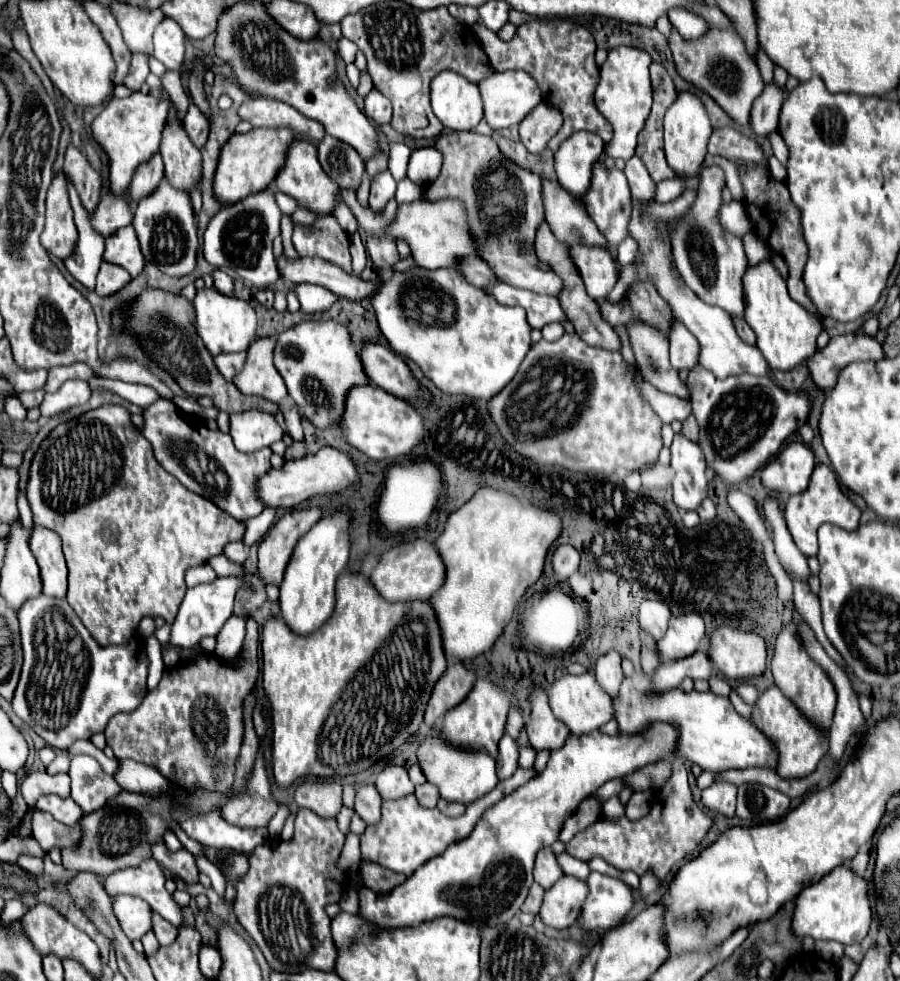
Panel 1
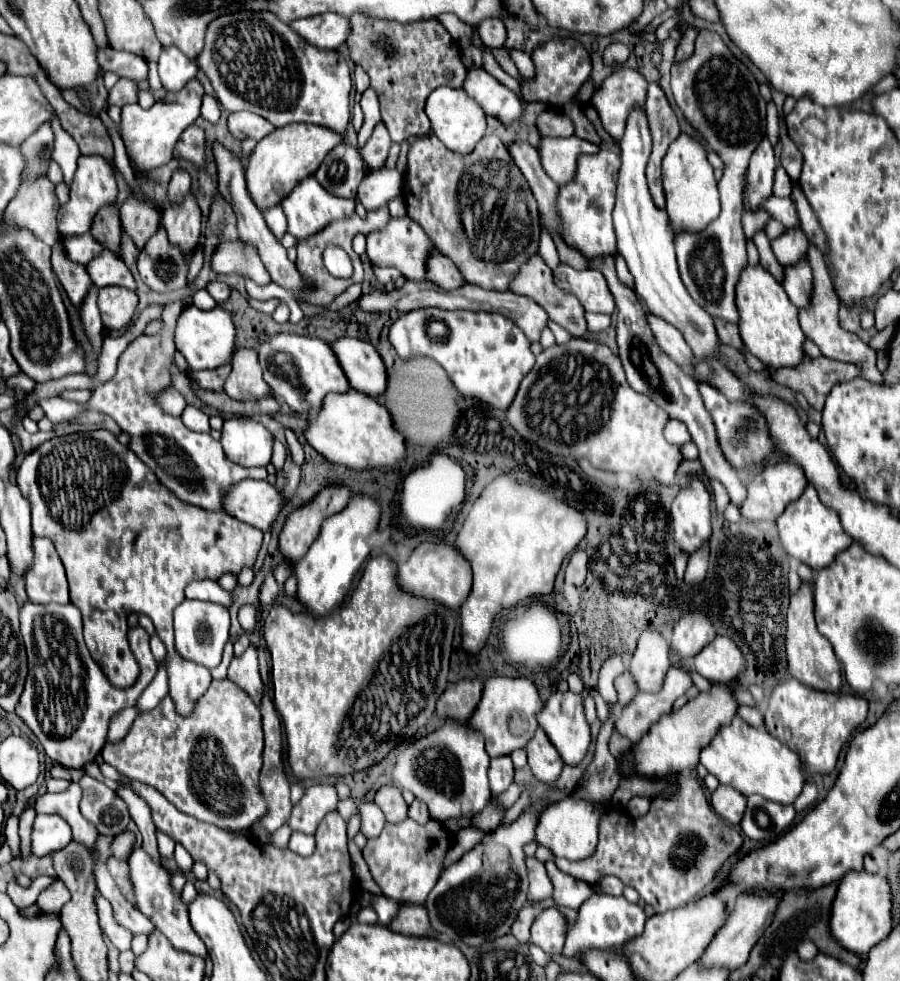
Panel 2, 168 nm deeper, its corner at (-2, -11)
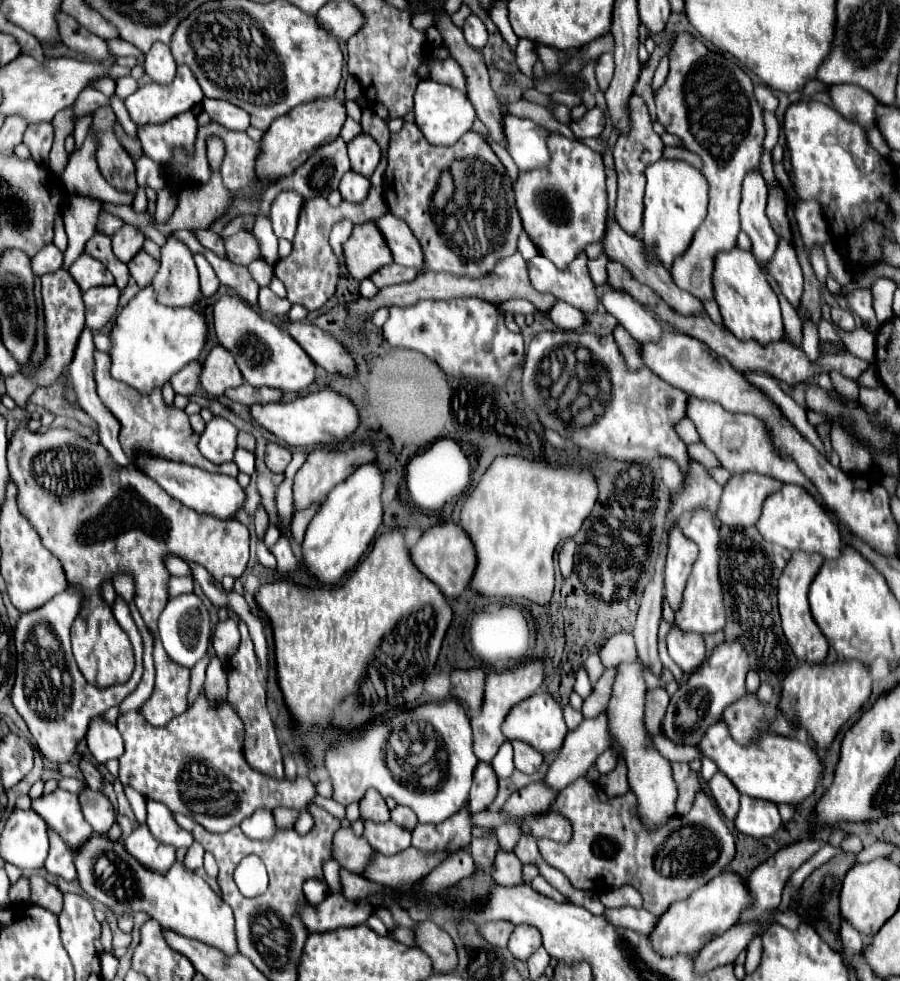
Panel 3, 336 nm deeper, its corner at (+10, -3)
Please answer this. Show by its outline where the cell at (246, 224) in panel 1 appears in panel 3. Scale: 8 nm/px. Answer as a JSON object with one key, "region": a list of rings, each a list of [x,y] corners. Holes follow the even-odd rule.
{"region":[[[252,261],[248,265],[248,271],[252,275],[252,279],[260,285],[260,287],[266,287],[272,279],[272,267],[266,263],[266,261]]]}

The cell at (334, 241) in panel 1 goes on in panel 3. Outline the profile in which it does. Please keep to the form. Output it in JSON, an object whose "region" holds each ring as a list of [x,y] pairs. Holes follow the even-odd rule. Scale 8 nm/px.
{"region":[[[380,185],[372,187],[370,195],[362,203],[342,201],[338,207],[332,207],[328,203],[328,199],[324,199],[324,197],[308,199],[302,207],[298,231],[292,241],[292,253],[286,259],[280,259],[274,267],[278,279],[286,287],[286,293],[288,293],[286,299],[290,303],[298,303],[310,311],[320,309],[336,293],[336,285],[340,281],[340,261],[328,243],[328,235],[330,235],[332,225],[342,219],[348,219],[352,223],[364,223],[370,219],[378,219],[386,213],[388,213],[388,207],[384,203],[384,193],[382,193]]]}

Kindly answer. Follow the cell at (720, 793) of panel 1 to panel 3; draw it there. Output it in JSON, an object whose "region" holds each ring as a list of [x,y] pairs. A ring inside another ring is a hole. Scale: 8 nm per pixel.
{"region":[[[716,773],[716,775],[708,781],[708,787],[710,787],[710,793],[712,793],[716,805],[718,805],[720,811],[724,813],[724,817],[726,817],[728,821],[734,821],[734,817],[736,817],[736,813],[738,813],[740,793],[738,793],[738,789],[732,785],[732,781],[728,781],[726,775]]]}

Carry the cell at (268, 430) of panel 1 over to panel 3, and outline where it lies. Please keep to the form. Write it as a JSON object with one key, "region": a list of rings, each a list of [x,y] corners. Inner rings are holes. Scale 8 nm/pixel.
{"region":[[[214,417],[210,423],[206,423],[204,433],[200,435],[198,449],[208,461],[220,465],[234,459],[234,451],[238,447],[236,437],[238,429],[228,419]]]}

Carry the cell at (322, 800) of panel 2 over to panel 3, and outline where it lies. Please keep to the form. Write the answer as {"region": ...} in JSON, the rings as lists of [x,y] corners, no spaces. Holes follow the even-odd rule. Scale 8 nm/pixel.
{"region":[[[204,689],[200,691],[194,705],[186,713],[172,719],[162,729],[148,725],[144,715],[140,715],[140,711],[128,711],[118,717],[118,731],[124,739],[124,753],[118,759],[120,761],[118,777],[122,785],[136,789],[146,799],[164,803],[174,813],[188,815],[208,831],[224,833],[240,825],[256,809],[274,811],[276,807],[286,807],[286,809],[302,811],[316,797],[316,785],[308,777],[298,777],[294,781],[288,779],[278,781],[248,767],[248,761],[244,759],[244,751],[242,751],[244,725],[240,723],[240,717],[236,715],[236,711],[232,711],[232,707],[228,707],[228,701],[220,701],[214,705],[206,697]]]}

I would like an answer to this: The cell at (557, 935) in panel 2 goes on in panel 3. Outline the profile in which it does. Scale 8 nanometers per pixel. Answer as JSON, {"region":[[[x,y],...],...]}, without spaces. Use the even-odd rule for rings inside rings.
{"region":[[[528,923],[516,927],[514,933],[510,935],[508,949],[512,951],[514,957],[518,957],[522,961],[526,961],[540,947],[542,947],[542,943],[540,943],[540,931],[536,931],[536,927],[532,927]]]}

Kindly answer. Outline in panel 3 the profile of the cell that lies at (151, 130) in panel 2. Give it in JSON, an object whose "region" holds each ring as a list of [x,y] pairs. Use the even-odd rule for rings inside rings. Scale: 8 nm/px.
{"region":[[[184,65],[178,67],[178,73],[176,73],[176,79],[170,83],[170,85],[158,85],[158,83],[148,83],[144,87],[140,87],[134,95],[126,97],[124,99],[124,105],[132,117],[132,121],[138,125],[138,127],[144,127],[144,125],[160,125],[160,123],[166,123],[170,121],[172,117],[184,113],[184,111],[190,111],[196,103],[200,103],[204,99],[204,93],[200,89],[200,85],[196,83],[192,71]]]}

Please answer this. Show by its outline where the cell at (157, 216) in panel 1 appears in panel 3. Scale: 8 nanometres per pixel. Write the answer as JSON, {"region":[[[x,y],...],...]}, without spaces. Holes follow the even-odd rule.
{"region":[[[144,249],[138,251],[136,257],[132,257],[132,259],[128,261],[130,275],[134,277],[134,281],[136,281],[140,287],[148,287],[148,285],[150,285],[150,281],[152,281],[152,277],[156,275],[158,267],[160,267],[160,261],[154,259],[154,257],[150,257]]]}

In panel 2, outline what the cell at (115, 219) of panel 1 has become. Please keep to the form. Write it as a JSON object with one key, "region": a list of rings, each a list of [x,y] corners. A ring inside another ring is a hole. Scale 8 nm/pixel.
{"region":[[[90,233],[74,235],[74,237],[68,235],[62,239],[62,247],[66,257],[78,265],[88,265],[96,255],[102,253],[100,243],[96,243],[96,239]]]}

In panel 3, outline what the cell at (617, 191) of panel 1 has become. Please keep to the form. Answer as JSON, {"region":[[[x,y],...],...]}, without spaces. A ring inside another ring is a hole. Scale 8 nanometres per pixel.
{"region":[[[552,133],[548,137],[548,149],[552,153],[550,165],[520,173],[514,191],[524,231],[544,257],[558,269],[564,269],[586,245],[604,237],[608,209],[606,177],[602,155],[588,145]]]}

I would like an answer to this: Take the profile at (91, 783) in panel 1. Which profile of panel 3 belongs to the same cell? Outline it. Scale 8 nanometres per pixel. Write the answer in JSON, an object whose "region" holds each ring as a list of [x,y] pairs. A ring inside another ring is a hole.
{"region":[[[84,787],[78,793],[78,799],[80,799],[84,819],[92,825],[92,829],[96,833],[106,833],[114,823],[114,809],[108,797],[104,793],[92,791],[90,787]]]}

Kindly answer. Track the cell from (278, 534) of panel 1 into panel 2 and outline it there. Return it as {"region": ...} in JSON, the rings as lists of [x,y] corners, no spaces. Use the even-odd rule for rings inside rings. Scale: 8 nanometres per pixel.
{"region":[[[328,485],[318,491],[306,505],[294,509],[288,515],[280,535],[280,551],[284,557],[288,557],[292,563],[300,561],[318,537],[322,521],[342,511],[350,497],[352,489],[348,485]]]}

